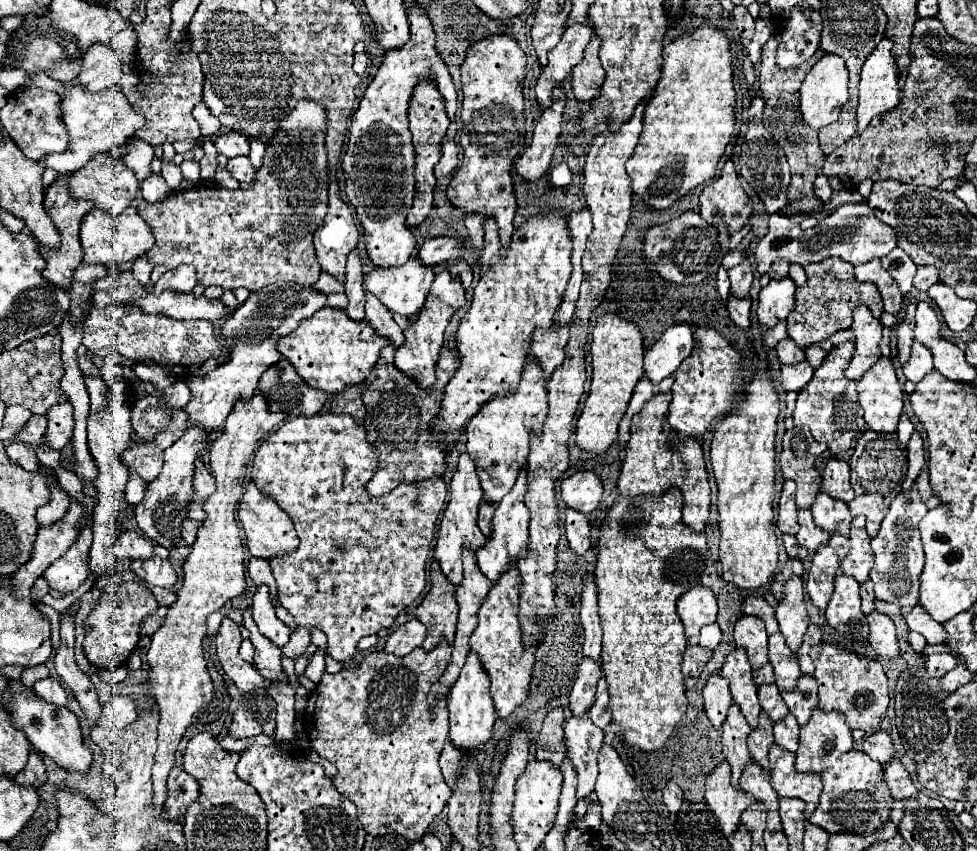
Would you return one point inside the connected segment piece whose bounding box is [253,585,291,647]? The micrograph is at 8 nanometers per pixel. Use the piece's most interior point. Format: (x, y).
(268, 623)

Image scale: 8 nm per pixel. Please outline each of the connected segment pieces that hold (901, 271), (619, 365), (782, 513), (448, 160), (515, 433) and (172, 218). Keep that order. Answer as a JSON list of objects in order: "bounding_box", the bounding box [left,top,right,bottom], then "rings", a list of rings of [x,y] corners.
[{"bounding_box":[881,247,917,293],"rings":[[[895,247],[889,255],[881,259],[883,269],[893,277],[893,281],[899,285],[901,293],[909,293],[913,289],[913,277],[917,267],[909,257],[905,257],[905,251],[901,247]]]},{"bounding_box":[577,313,643,453],"rings":[[[605,313],[597,319],[591,335],[593,379],[591,393],[585,401],[583,413],[577,421],[577,445],[589,453],[603,453],[615,439],[621,417],[633,395],[637,381],[643,377],[643,339],[637,325],[621,319],[619,315]]]},{"bounding_box":[777,479,799,535],"rings":[[[787,479],[781,491],[779,499],[779,519],[777,525],[783,533],[797,535],[799,523],[797,523],[797,505],[795,505],[795,481]]]},{"bounding_box":[435,139,459,179],"rings":[[[443,139],[443,155],[439,159],[439,163],[435,165],[435,177],[441,179],[445,175],[449,175],[459,163],[459,149],[455,145],[455,141],[451,139]]]},{"bounding_box":[467,357,547,505],"rings":[[[533,357],[527,359],[521,373],[521,385],[517,393],[507,397],[495,397],[481,407],[481,411],[467,425],[467,453],[475,461],[475,469],[483,487],[483,501],[497,505],[503,495],[517,481],[517,473],[527,465],[529,457],[529,433],[541,433],[541,425],[547,413],[547,391],[543,371]]]},{"bounding_box":[137,101,329,291],"rings":[[[299,101],[293,109],[293,113],[285,115],[285,119],[279,121],[277,125],[277,133],[273,133],[273,137],[269,139],[269,145],[265,147],[265,157],[263,157],[263,165],[257,169],[255,173],[255,181],[253,181],[253,187],[243,191],[243,189],[225,189],[225,187],[219,187],[219,185],[197,185],[193,189],[187,189],[187,191],[171,191],[167,195],[167,199],[159,201],[159,203],[147,203],[147,201],[141,201],[137,205],[137,213],[143,217],[143,221],[151,227],[151,233],[155,237],[155,245],[153,249],[147,253],[151,263],[153,265],[165,265],[167,269],[175,269],[177,265],[193,265],[195,267],[195,273],[197,273],[197,281],[203,285],[203,287],[209,287],[209,285],[219,285],[223,287],[225,291],[227,289],[237,289],[237,287],[245,287],[249,291],[257,291],[257,289],[263,289],[265,285],[271,285],[271,283],[279,283],[279,281],[295,281],[299,283],[301,287],[311,287],[317,277],[319,277],[319,263],[317,263],[317,257],[313,253],[313,233],[321,227],[321,221],[325,219],[325,213],[327,213],[327,203],[329,203],[329,171],[327,171],[327,157],[325,157],[325,121],[327,121],[327,113],[325,113],[325,107],[321,103],[315,103],[315,101]]]}]

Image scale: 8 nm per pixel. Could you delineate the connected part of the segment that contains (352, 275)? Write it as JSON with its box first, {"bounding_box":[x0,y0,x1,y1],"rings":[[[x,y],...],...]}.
{"bounding_box":[345,251,365,321],"rings":[[[357,251],[349,255],[347,271],[345,271],[345,295],[349,299],[347,313],[355,321],[365,319],[365,293],[363,293],[363,269],[361,269],[361,257]]]}

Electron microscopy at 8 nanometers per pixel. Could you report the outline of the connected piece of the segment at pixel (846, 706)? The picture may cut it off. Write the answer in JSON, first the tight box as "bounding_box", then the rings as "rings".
{"bounding_box":[809,643,889,731],"rings":[[[819,643],[809,651],[815,673],[813,677],[819,683],[819,709],[821,711],[839,711],[845,715],[849,729],[873,731],[879,721],[885,717],[889,705],[887,677],[879,661],[857,655],[837,643]]]}

